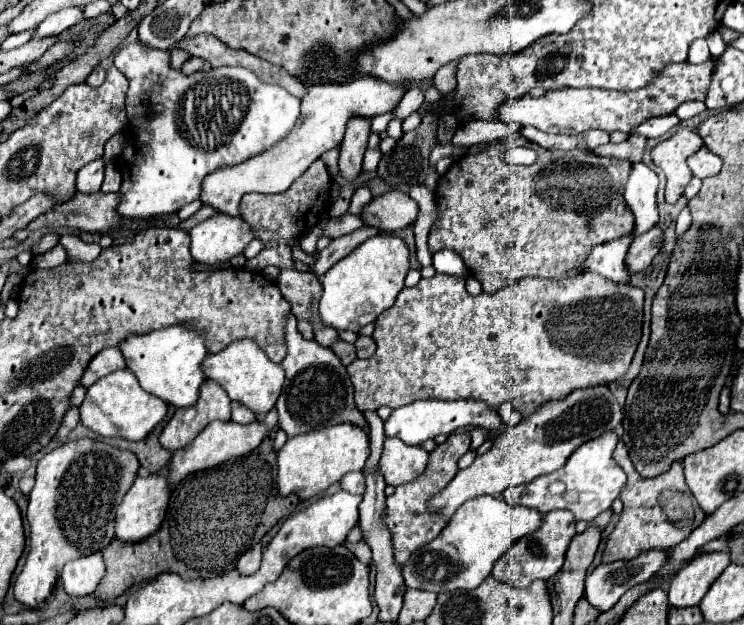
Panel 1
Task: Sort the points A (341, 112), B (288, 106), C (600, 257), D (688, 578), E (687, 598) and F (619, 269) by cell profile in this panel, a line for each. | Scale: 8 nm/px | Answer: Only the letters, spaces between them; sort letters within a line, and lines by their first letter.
A
B
C F
D E

